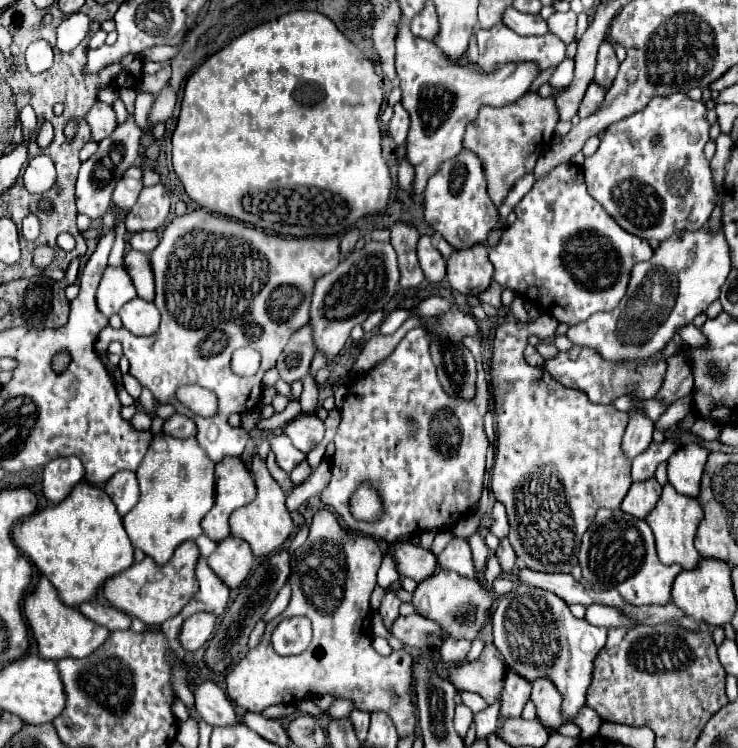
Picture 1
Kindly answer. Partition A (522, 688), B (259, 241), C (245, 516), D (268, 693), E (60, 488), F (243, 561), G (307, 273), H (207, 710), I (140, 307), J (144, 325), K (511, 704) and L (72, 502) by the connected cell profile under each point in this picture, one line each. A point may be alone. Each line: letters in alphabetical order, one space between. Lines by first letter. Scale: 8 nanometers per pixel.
A K
B G
C
D
E
F
H
I J
L

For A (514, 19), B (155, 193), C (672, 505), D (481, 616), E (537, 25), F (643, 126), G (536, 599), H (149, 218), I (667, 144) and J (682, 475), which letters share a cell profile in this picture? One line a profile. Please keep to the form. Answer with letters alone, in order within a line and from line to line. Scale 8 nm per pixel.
A E
B H
C
D
F I
G
J

